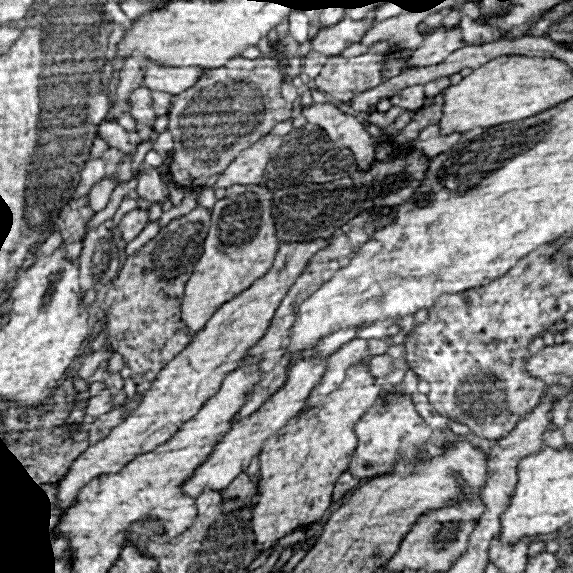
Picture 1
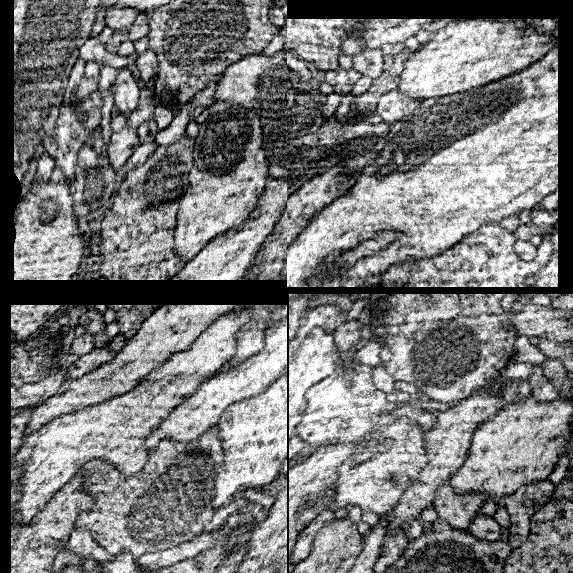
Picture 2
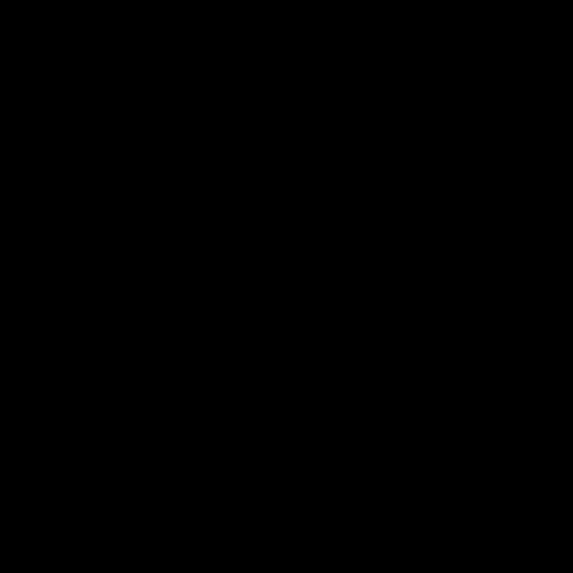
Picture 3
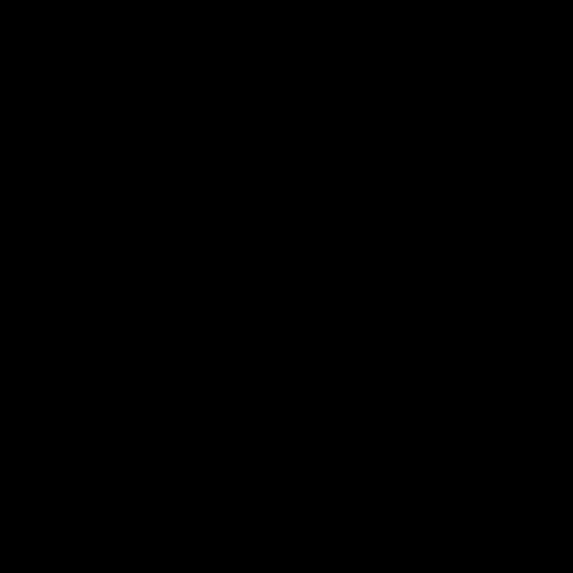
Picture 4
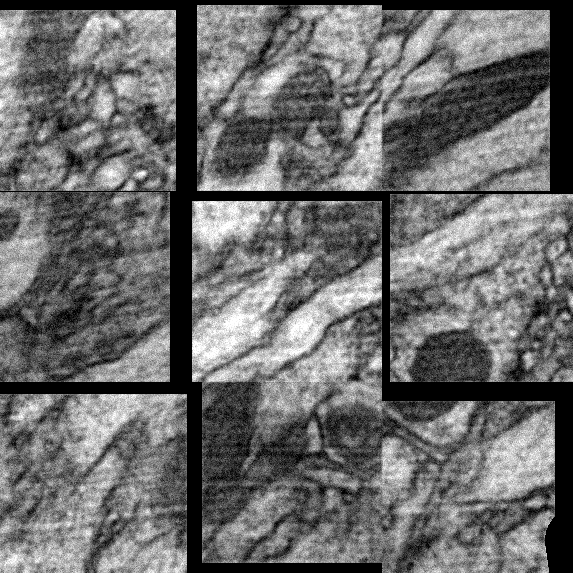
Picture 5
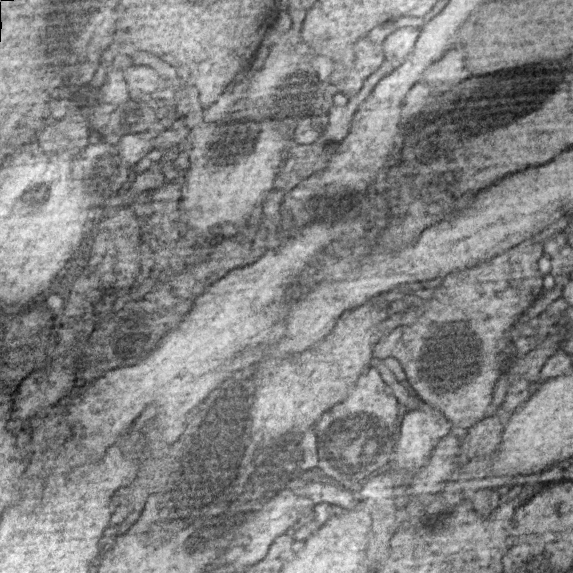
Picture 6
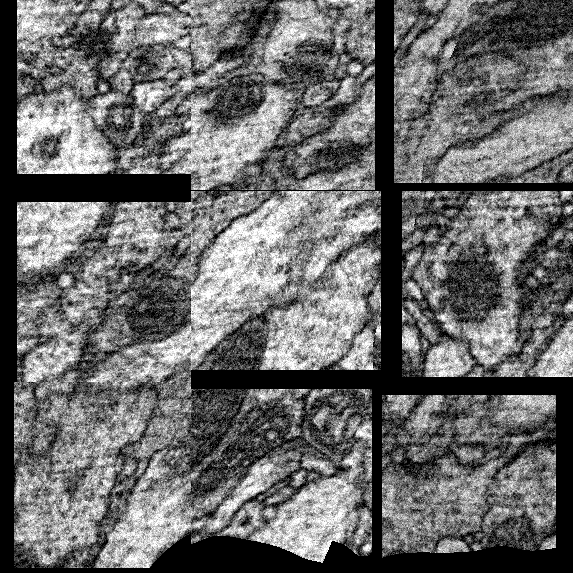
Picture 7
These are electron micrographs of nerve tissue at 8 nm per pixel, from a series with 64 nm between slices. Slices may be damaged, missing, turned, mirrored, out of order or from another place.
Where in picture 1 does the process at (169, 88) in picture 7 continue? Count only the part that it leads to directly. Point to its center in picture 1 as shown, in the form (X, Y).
(135, 221)

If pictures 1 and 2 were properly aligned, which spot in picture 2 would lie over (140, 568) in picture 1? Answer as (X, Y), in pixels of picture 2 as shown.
(71, 510)

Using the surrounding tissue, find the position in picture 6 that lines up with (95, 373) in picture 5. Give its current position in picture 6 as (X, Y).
(115, 379)

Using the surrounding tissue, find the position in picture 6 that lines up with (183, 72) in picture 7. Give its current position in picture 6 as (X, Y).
(167, 123)

